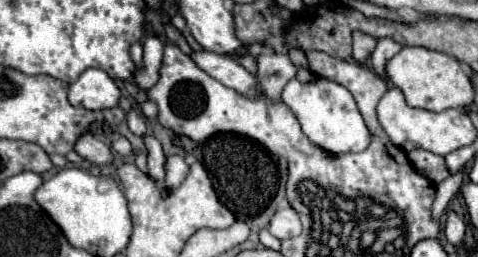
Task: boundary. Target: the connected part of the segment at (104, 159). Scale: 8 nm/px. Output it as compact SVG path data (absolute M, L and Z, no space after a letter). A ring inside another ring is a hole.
M85 133L85 135L77 141L75 151L77 151L81 157L85 157L87 161L97 163L97 165L109 165L109 163L113 163L113 153L111 153L111 149L109 149L105 143L97 141L91 133Z

